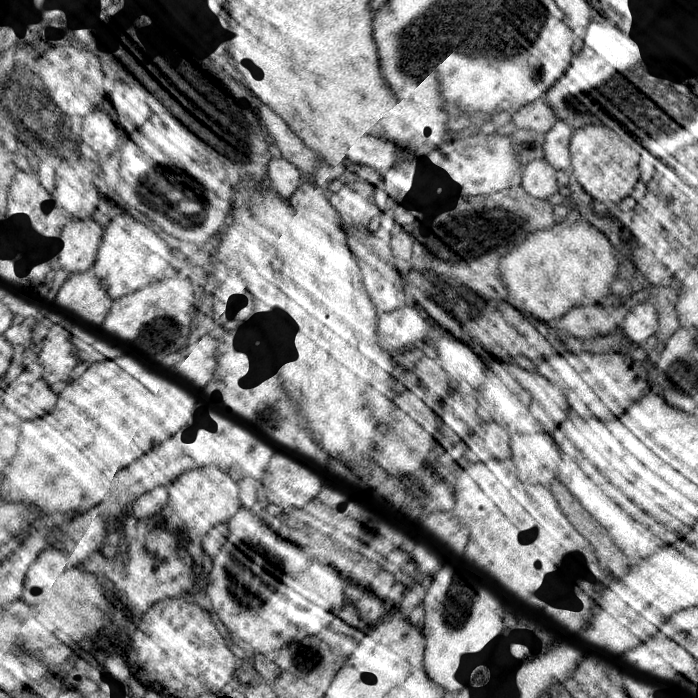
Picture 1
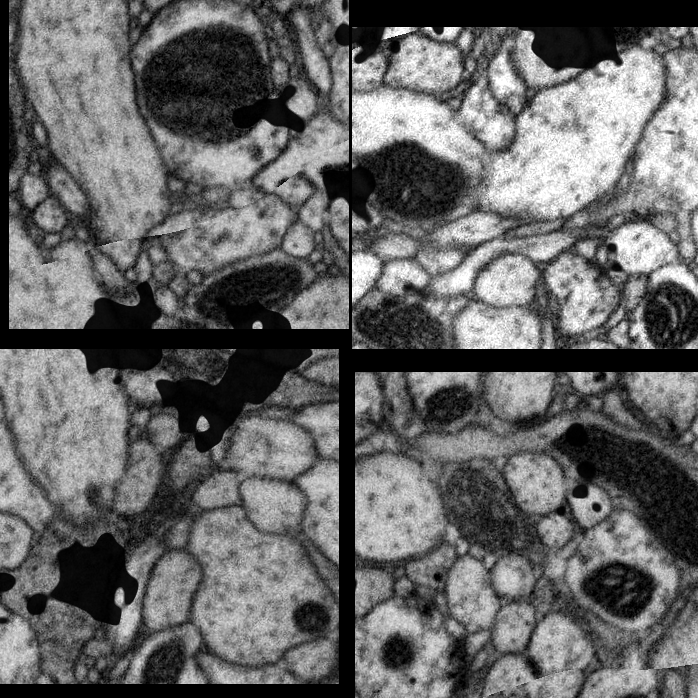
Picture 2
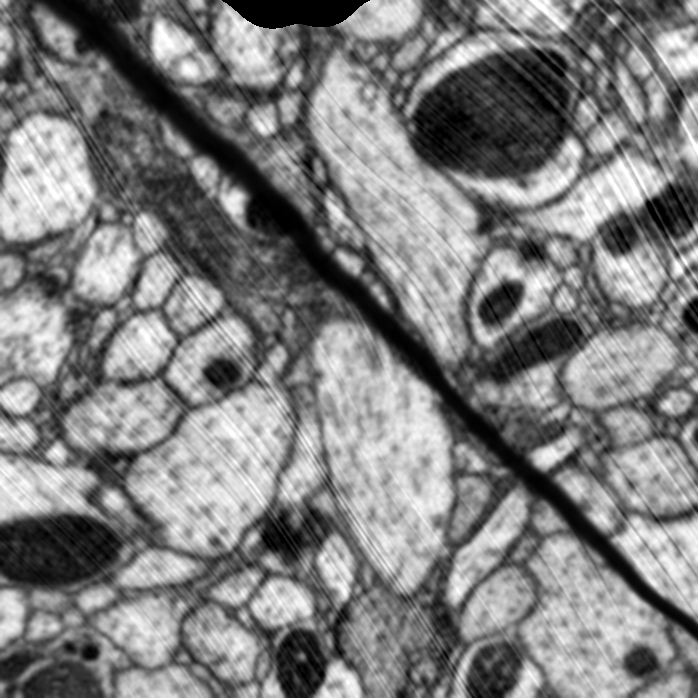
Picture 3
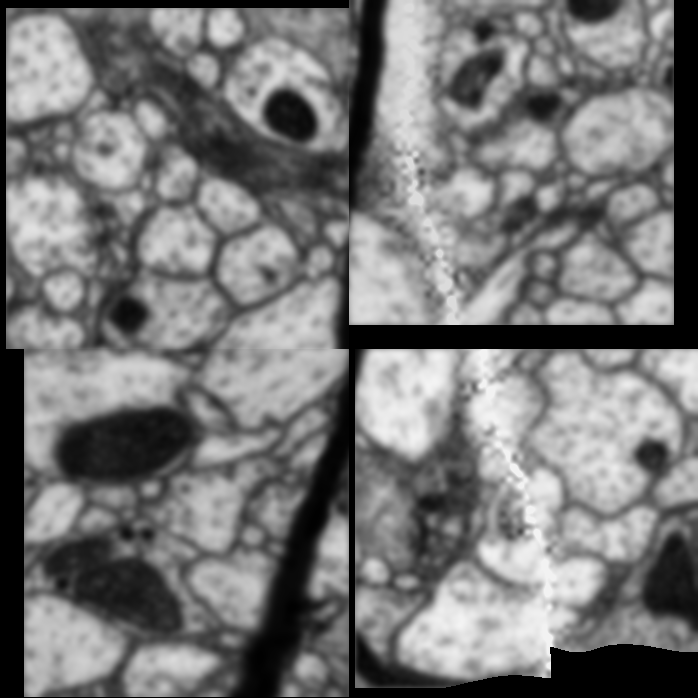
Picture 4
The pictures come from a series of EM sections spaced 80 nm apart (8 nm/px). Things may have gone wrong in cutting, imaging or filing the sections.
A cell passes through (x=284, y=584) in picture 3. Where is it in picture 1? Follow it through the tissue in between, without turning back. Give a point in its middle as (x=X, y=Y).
(x=200, y=499)

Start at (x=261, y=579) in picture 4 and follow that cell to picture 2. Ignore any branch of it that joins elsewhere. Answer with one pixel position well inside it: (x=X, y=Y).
(x=490, y=340)

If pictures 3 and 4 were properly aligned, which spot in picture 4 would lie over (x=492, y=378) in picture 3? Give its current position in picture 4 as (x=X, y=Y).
(x=469, y=147)

